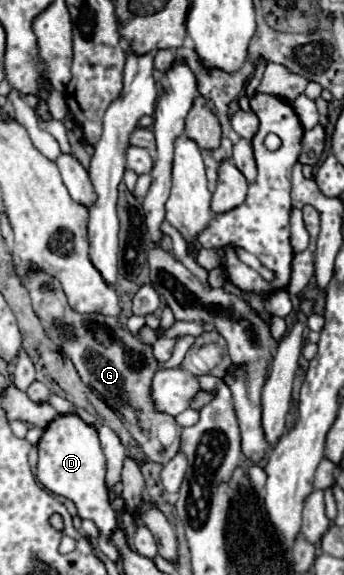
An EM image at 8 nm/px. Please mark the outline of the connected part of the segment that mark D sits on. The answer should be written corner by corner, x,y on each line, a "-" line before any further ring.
59,415
45,427
39,441
39,465
37,479
55,495
67,497
75,503
81,519
91,519
99,529
99,549
111,559
119,559
117,547
111,543
111,535
117,529
117,517
109,503
109,489
105,485
105,455
97,437
97,431
83,423
77,415

